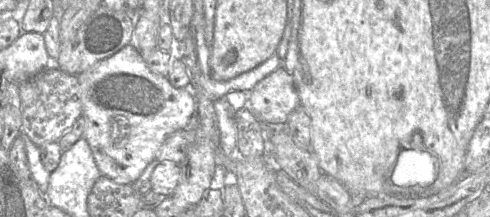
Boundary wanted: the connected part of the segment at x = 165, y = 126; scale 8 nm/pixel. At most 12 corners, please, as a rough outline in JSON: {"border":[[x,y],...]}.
{"border":[[136,42],[77,75],[100,173],[133,184],[197,99]]}

